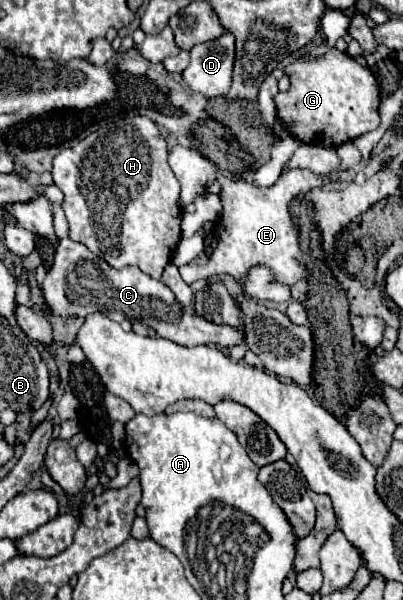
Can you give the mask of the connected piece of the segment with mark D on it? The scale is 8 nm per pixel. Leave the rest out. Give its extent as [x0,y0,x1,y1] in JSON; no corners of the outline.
[182,33,234,99]

